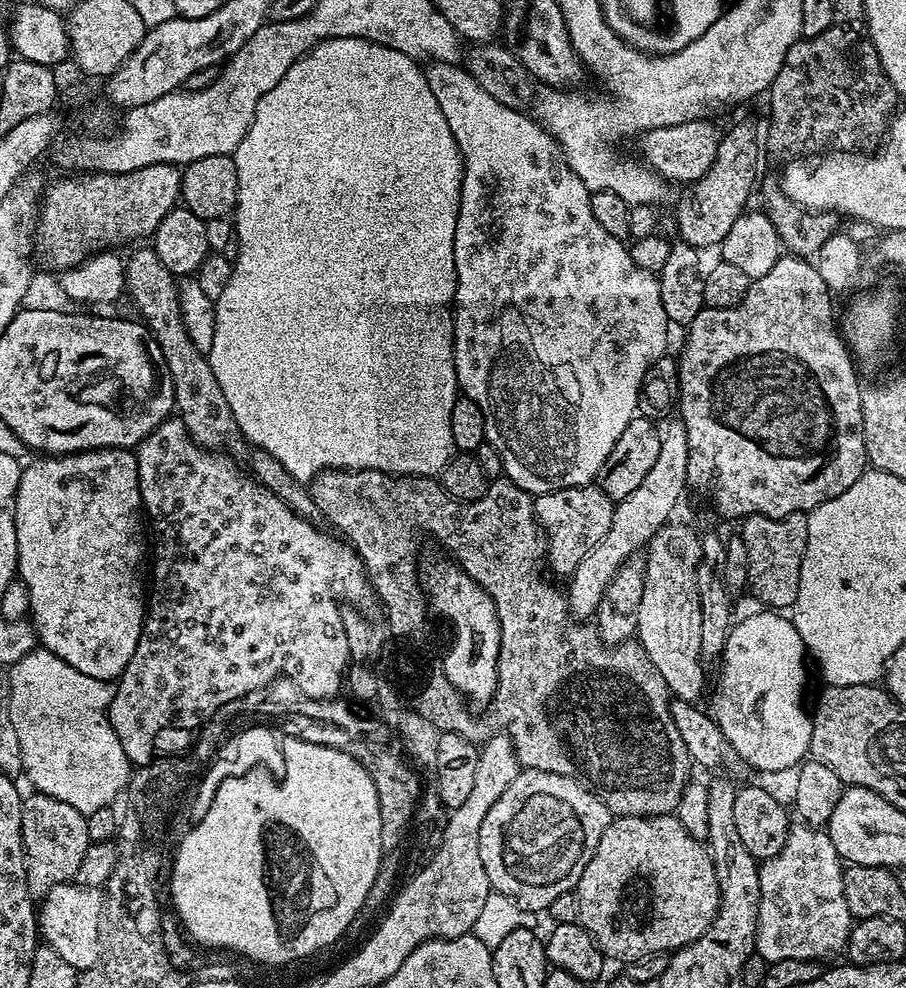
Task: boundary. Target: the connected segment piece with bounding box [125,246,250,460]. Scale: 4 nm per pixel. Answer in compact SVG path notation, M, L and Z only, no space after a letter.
M154 248L136 249L125 261L125 289L136 304L140 317L158 342L168 368L168 377L175 386L176 412L197 445L209 451L223 452L232 459L247 457L250 446L234 421L233 411L214 376L208 357L189 336L180 304L177 279L170 274Z

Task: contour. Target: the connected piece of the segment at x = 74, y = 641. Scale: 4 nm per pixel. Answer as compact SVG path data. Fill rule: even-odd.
M95 448L89 452L72 452L69 456L45 455L43 458L36 458L32 465L27 465L23 469L14 503L10 508L18 534L16 571L18 579L28 591L28 611L30 621L36 632L36 639L46 650L58 654L58 658L62 658L62 662L70 662L70 666L74 666L74 670L82 670L82 674L90 674L90 678L112 682L121 676L126 670L130 658L134 658L134 650L138 646L140 635L144 629L144 613L146 611L146 524L140 513L141 508L136 453L126 448Z

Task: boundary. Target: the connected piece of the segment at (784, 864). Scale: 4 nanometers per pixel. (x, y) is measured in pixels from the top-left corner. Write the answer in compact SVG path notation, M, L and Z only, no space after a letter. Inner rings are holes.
M796 822L788 829L786 846L778 850L778 854L773 860L765 860L760 864L760 901L758 902L758 930L756 931L756 951L757 957L761 956L764 962L773 964L783 960L818 960L827 961L827 956L832 956L835 952L843 953L848 946L848 936L852 933L854 918L846 906L844 897L844 869L845 865L840 859L838 850L834 850L834 842L830 842L827 831L819 828L811 828L803 822Z

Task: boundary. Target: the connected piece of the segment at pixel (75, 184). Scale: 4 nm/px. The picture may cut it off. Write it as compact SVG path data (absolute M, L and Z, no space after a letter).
M155 164L154 166L146 166L145 168L139 168L133 172L93 172L91 174L81 175L81 180L60 180L57 184L49 183L46 191L42 196L42 203L38 213L38 223L36 231L34 233L34 256L37 261L39 259L48 268L56 268L55 270L67 270L69 268L76 267L77 264L87 260L89 256L93 255L97 250L108 250L113 246L112 244L124 244L127 240L136 240L139 236L145 236L145 238L151 237L158 230L158 226L168 214L170 214L172 208L177 207L181 203L180 198L180 177L182 175L181 169L174 164Z

